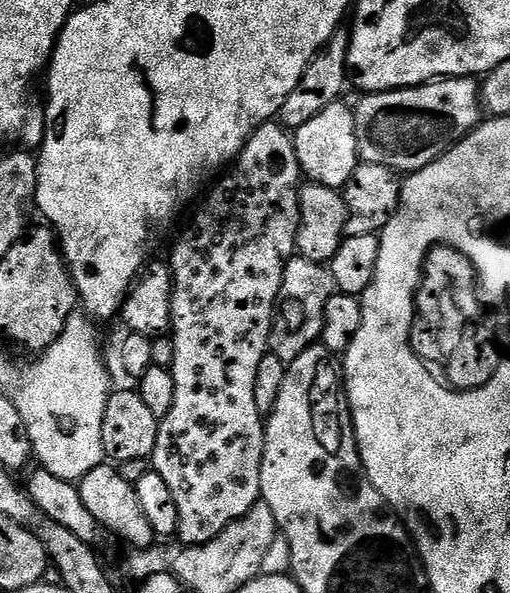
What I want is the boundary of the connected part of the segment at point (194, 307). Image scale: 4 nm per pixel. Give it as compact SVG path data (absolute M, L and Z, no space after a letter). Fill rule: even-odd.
M276 121L265 122L247 140L240 154L232 163L229 175L218 184L209 198L209 223L202 230L189 230L173 246L173 255L167 258L167 265L173 271L173 321L171 323L171 335L173 334L173 362L171 369L175 380L175 404L171 404L171 412L160 419L159 436L155 440L155 452L151 459L152 469L159 476L163 476L167 488L171 488L171 496L175 496L175 508L179 508L179 528L176 537L181 538L180 545L202 546L219 532L223 532L235 520L239 520L256 502L262 501L261 497L261 465L263 464L263 452L265 451L266 423L255 404L255 378L259 376L259 366L263 364L265 355L270 353L269 337L273 331L273 320L277 309L277 300L281 296L283 284L283 272L287 264L297 254L297 233L301 223L299 212L299 196L303 185L301 165L295 152L293 134ZM225 210L225 218L220 214Z

